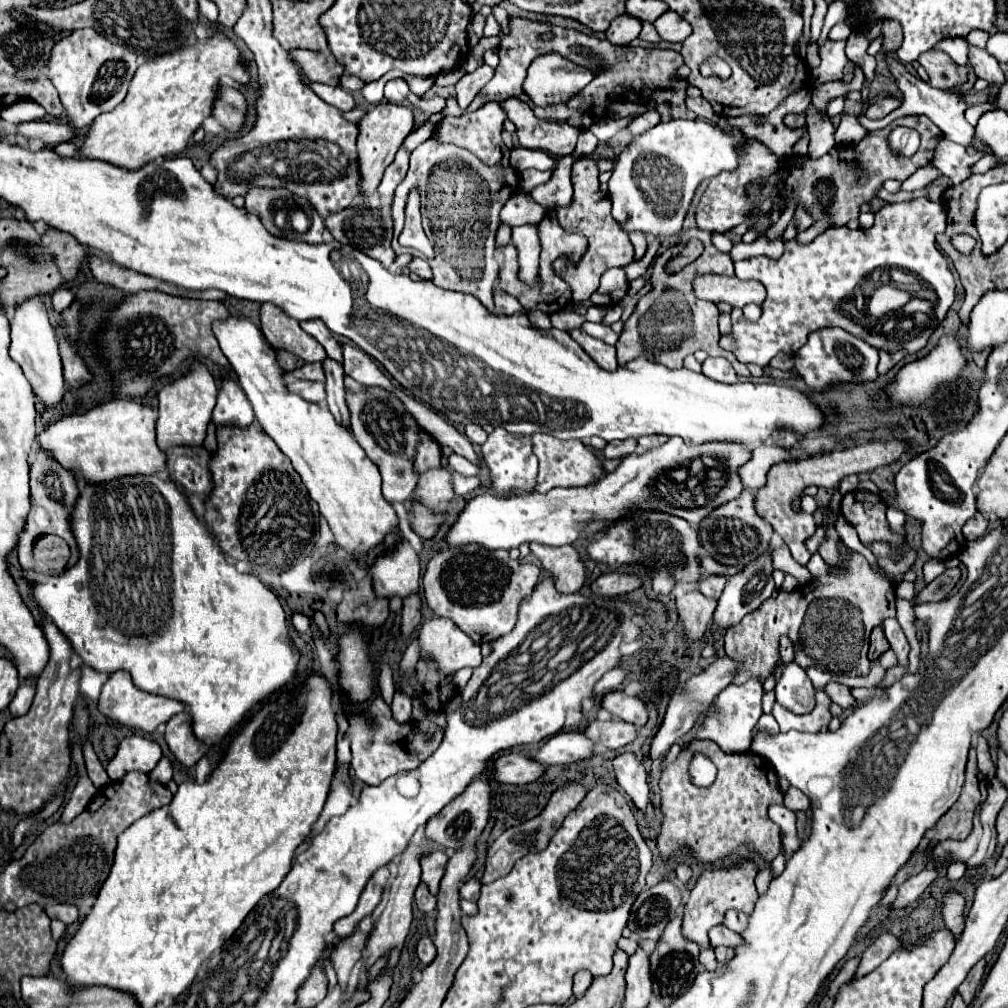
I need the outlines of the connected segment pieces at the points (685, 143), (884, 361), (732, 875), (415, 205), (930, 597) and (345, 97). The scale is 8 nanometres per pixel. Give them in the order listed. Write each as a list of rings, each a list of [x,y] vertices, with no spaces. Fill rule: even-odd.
[[[704,119],[660,123],[638,135],[618,155],[608,181],[614,219],[628,233],[642,231],[656,237],[680,233],[696,187],[702,179],[710,179],[722,171],[734,171],[740,159],[736,151],[740,143],[740,133],[720,131]]]
[[[880,351],[880,365],[878,365],[878,373],[880,375],[886,375],[894,365],[898,365],[902,359],[904,359],[904,351],[896,351],[896,353],[886,353],[886,351]]]
[[[740,861],[734,867],[704,871],[698,877],[694,889],[690,891],[690,899],[686,901],[684,923],[682,923],[684,937],[702,945],[702,947],[710,947],[708,931],[710,931],[710,927],[722,923],[724,913],[728,909],[738,909],[738,911],[744,911],[746,915],[750,915],[750,911],[754,909],[754,903],[758,899],[758,893],[756,893],[756,887],[754,887],[756,871],[758,871],[758,865],[754,861]]]
[[[416,191],[410,193],[408,197],[408,205],[406,205],[406,225],[404,225],[404,231],[400,233],[398,241],[404,245],[404,247],[414,247],[418,249],[420,253],[424,253],[428,259],[432,259],[434,251],[432,251],[432,245],[420,225],[420,195]]]
[[[946,569],[942,575],[936,577],[932,583],[926,585],[922,589],[922,593],[916,595],[914,605],[920,605],[926,601],[942,601],[944,597],[948,597],[948,593],[954,589],[960,580],[960,569]],[[926,591],[926,593],[924,593]]]
[[[300,73],[300,81],[304,85],[308,85],[320,99],[324,99],[330,105],[334,105],[340,111],[352,111],[354,105],[356,105],[354,97],[348,91],[344,91],[342,87],[330,87],[330,85],[322,85],[322,83],[312,83],[302,73]]]

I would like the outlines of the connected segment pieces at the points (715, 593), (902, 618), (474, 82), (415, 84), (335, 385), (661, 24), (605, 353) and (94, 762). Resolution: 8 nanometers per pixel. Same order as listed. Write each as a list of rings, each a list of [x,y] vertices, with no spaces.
[[[704,575],[700,581],[698,581],[698,591],[706,597],[720,597],[722,595],[722,589],[724,589],[724,575]]]
[[[896,597],[896,619],[902,627],[902,631],[906,633],[908,637],[908,643],[912,647],[910,651],[910,665],[908,665],[908,671],[914,673],[918,669],[918,663],[920,663],[920,639],[916,637],[916,615],[914,615],[914,609],[912,609],[912,601],[906,601],[902,597]]]
[[[488,65],[478,67],[474,73],[466,73],[458,83],[456,83],[456,99],[458,105],[462,109],[466,109],[470,105],[470,101],[476,97],[476,93],[484,87],[484,83],[488,83],[494,75],[494,69]]]
[[[396,71],[396,77],[402,77],[406,83],[408,83],[408,87],[410,87],[410,91],[416,95],[416,97],[424,97],[428,91],[430,91],[430,87],[434,85],[434,77],[432,79],[420,79],[420,75],[404,75],[402,71]]]
[[[324,359],[324,373],[326,373],[328,407],[338,423],[350,427],[350,413],[344,401],[344,369],[332,359]]]
[[[666,11],[664,15],[660,15],[656,21],[654,21],[654,27],[658,31],[658,35],[664,39],[664,41],[670,41],[670,43],[682,43],[690,33],[692,33],[692,27],[690,23],[674,13],[674,11]]]
[[[572,329],[572,331],[568,331],[568,333],[572,335],[574,341],[580,343],[580,347],[582,347],[602,369],[606,369],[606,371],[616,371],[616,367],[618,367],[616,347],[606,345],[604,341],[590,337],[584,329]]]
[[[86,737],[86,739],[81,743],[84,763],[86,763],[86,771],[88,771],[88,777],[92,779],[94,787],[100,789],[102,785],[108,785],[110,779],[108,779],[104,767],[100,765],[100,761],[98,761],[98,757],[96,757],[96,753],[94,753],[94,749],[92,749],[92,745],[90,745],[90,741],[88,741],[88,737]]]

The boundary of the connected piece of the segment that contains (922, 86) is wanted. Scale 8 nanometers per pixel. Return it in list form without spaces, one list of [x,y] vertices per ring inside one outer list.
[[[886,57],[886,61],[888,61],[890,69],[892,69],[892,75],[894,75],[894,79],[896,79],[896,85],[898,85],[898,87],[902,89],[902,93],[904,93],[904,101],[902,101],[900,109],[896,109],[894,113],[890,113],[890,115],[886,117],[888,123],[894,121],[894,119],[898,119],[898,117],[904,117],[904,115],[924,115],[924,117],[928,117],[934,125],[940,127],[940,131],[942,131],[942,135],[944,135],[946,139],[950,139],[950,141],[954,141],[954,143],[958,143],[958,145],[964,145],[964,147],[974,147],[976,151],[982,151],[982,153],[992,153],[992,149],[988,147],[988,143],[976,139],[974,127],[964,119],[964,111],[966,111],[966,107],[968,107],[966,101],[964,101],[964,95],[966,95],[964,91],[934,89],[934,87],[930,87],[928,83],[924,83],[922,79],[916,79],[914,75],[906,73],[906,69],[904,69],[904,65],[902,65],[900,61],[896,61],[896,59],[892,59],[892,57]]]

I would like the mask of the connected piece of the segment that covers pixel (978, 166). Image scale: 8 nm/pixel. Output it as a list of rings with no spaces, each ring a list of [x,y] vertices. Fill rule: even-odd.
[[[994,154],[984,155],[978,162],[974,164],[974,167],[972,167],[972,173],[985,173],[986,171],[998,164],[998,159],[999,158]]]

